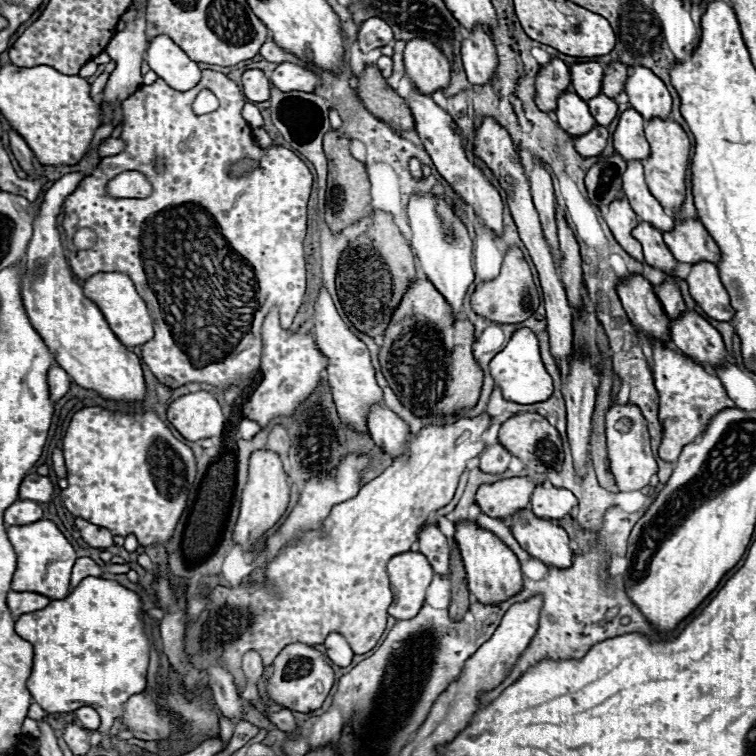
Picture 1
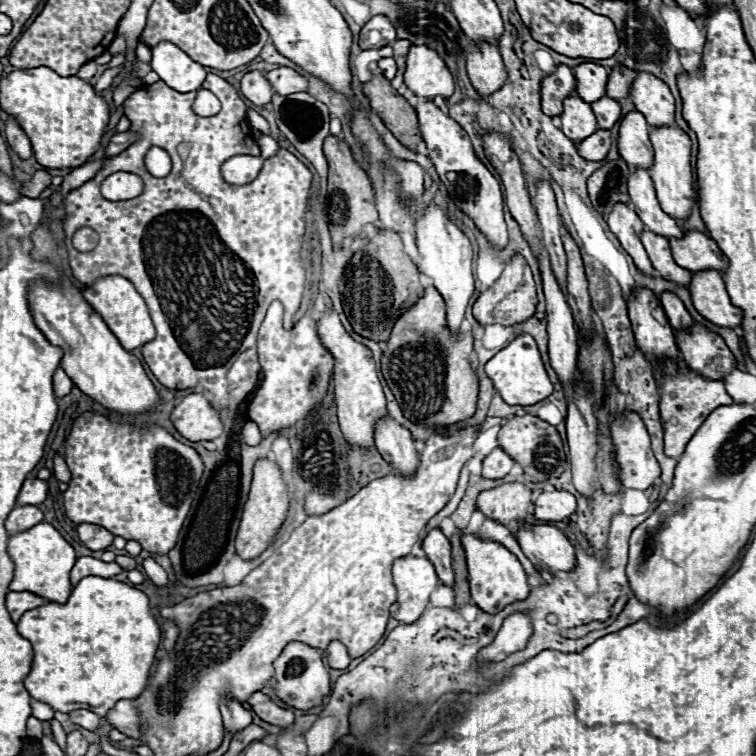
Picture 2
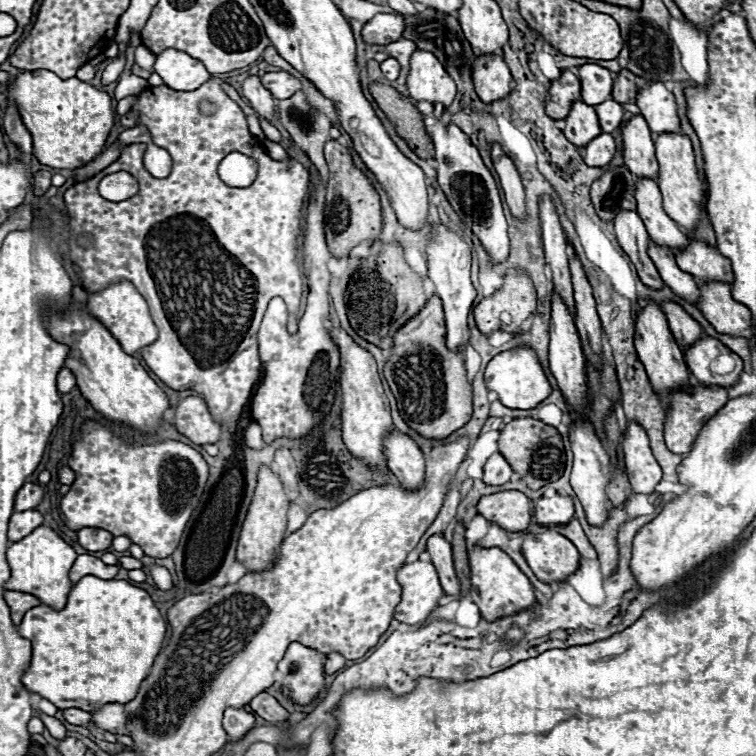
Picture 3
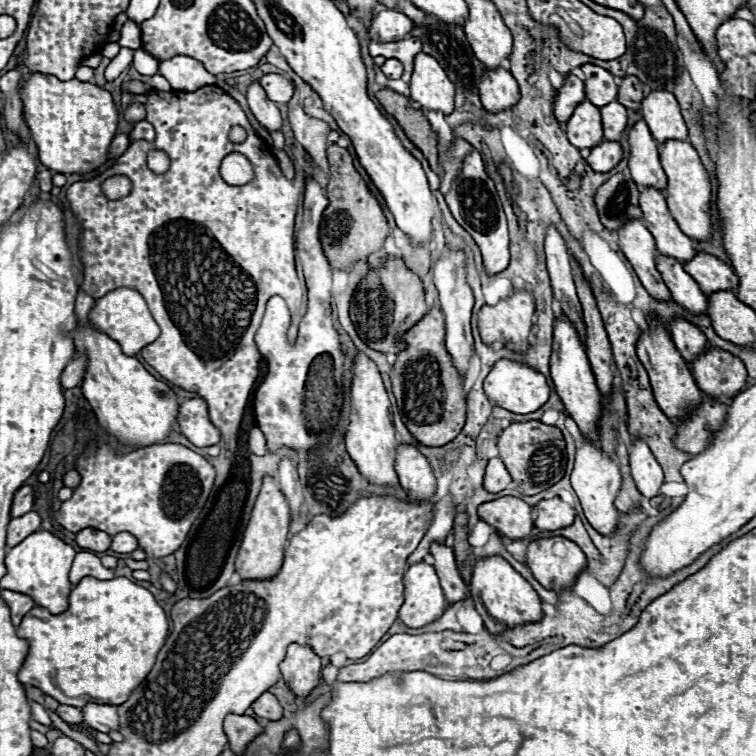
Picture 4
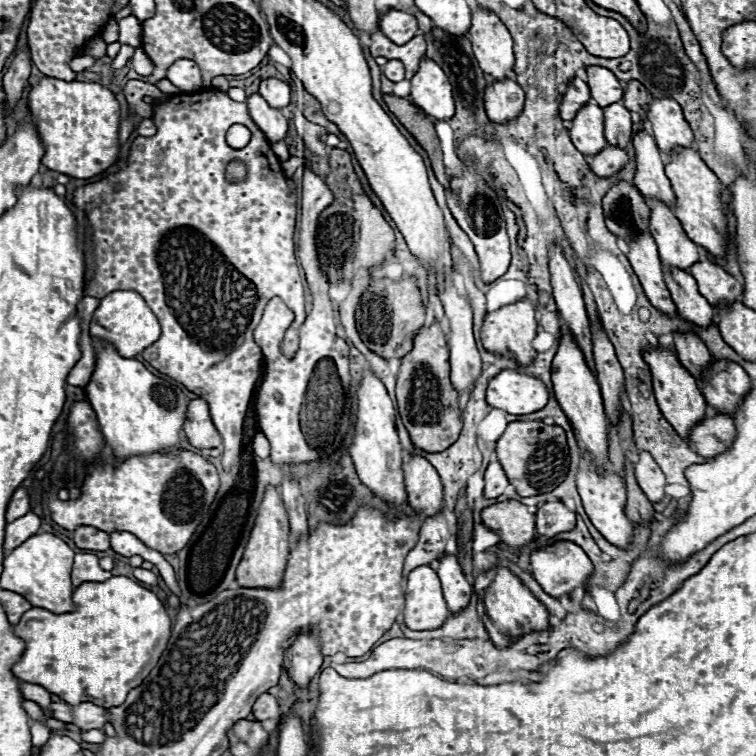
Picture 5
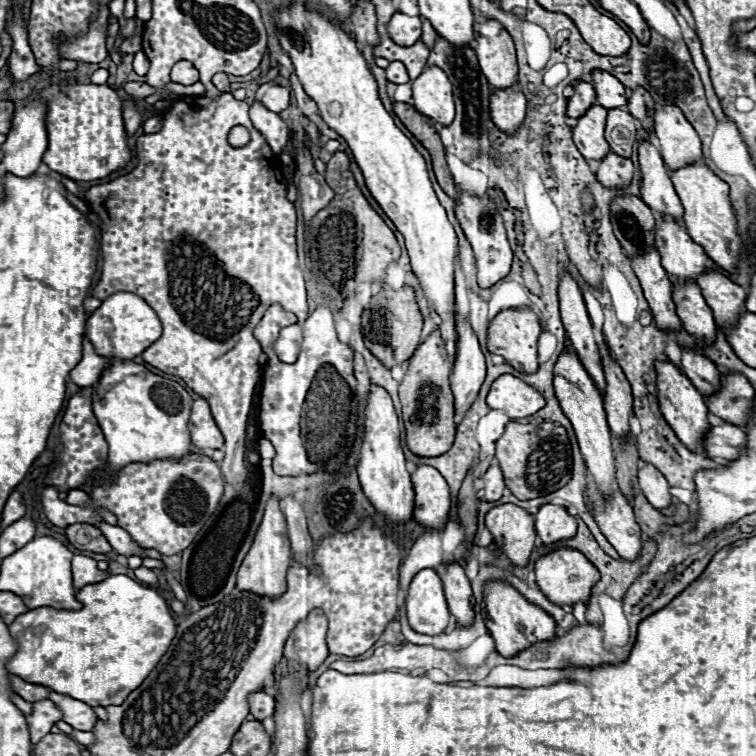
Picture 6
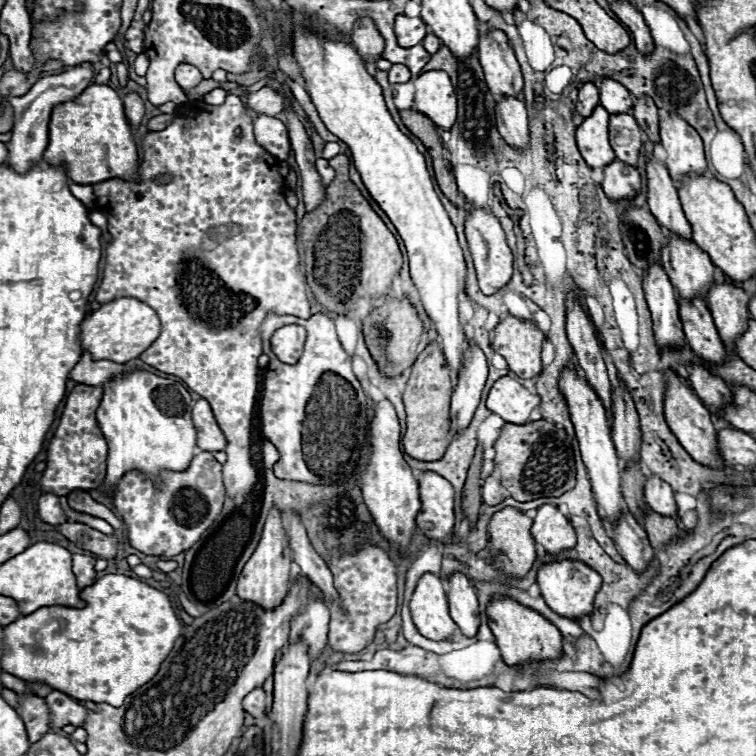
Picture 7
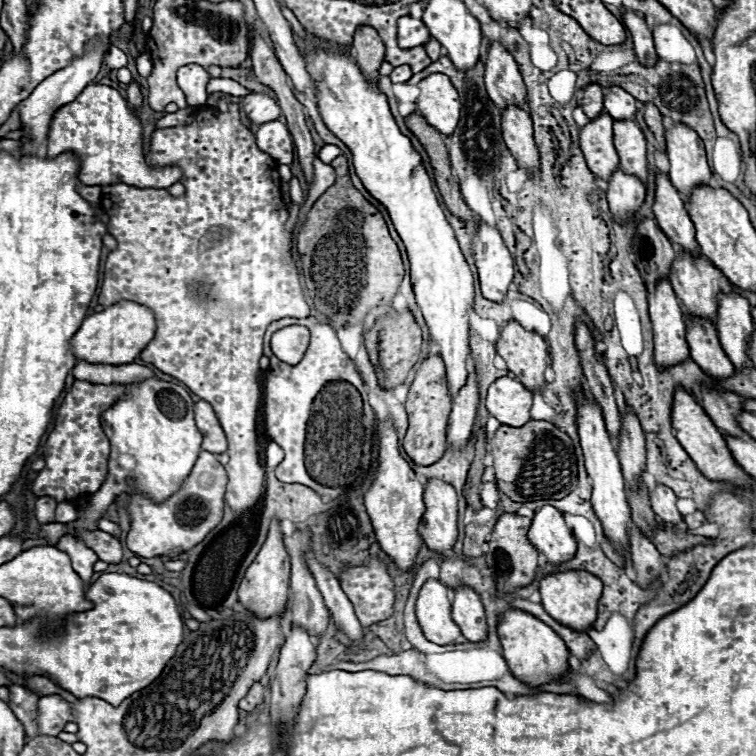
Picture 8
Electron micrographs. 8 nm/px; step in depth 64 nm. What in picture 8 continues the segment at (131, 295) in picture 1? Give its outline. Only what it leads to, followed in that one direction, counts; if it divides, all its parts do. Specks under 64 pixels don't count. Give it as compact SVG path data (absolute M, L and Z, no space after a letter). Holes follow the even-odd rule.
M118 302L108 306L104 312L88 316L82 322L80 330L70 340L70 352L76 360L84 360L88 364L130 364L146 348L146 342L154 338L154 330L154 314L146 310L146 306L138 306L136 302Z

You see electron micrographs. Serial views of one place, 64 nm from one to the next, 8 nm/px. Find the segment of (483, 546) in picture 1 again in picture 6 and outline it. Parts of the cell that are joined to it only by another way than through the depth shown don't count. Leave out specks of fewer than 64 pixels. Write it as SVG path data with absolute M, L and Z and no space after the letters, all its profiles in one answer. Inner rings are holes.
M490 582L490 584L486 584L484 602L482 602L482 614L484 614L486 626L488 626L494 642L496 642L496 650L504 658L514 658L532 644L550 642L550 640L556 638L556 622L552 620L552 616L548 616L542 608L530 604L522 594L518 594L506 582Z

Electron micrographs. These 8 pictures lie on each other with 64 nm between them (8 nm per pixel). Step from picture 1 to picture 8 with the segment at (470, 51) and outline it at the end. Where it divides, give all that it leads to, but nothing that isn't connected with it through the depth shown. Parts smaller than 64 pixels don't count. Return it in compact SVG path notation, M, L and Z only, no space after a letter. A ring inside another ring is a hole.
M510 106L502 114L502 136L522 172L534 174L540 170L540 152L534 142L534 126L528 110Z

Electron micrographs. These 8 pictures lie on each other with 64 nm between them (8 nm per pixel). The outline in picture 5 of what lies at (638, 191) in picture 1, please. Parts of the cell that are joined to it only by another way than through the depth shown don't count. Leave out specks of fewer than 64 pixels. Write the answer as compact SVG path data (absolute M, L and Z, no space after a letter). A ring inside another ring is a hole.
M646 200L650 206L650 234L654 236L664 266L690 272L700 262L700 248L690 242L674 212L658 200Z

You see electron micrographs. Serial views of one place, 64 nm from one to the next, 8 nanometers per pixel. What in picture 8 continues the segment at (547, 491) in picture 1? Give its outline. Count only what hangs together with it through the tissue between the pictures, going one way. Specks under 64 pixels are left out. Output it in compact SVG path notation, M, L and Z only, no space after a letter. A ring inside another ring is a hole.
M542 506L534 514L528 540L552 566L560 566L576 554L576 540L568 530L562 512L554 506Z

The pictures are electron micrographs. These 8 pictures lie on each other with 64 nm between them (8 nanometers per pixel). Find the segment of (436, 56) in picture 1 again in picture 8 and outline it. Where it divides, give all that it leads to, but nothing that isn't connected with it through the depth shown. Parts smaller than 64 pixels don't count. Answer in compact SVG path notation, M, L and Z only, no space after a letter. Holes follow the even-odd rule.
M430 74L420 84L420 96L416 100L418 114L426 118L440 134L450 136L460 120L462 102L446 74Z

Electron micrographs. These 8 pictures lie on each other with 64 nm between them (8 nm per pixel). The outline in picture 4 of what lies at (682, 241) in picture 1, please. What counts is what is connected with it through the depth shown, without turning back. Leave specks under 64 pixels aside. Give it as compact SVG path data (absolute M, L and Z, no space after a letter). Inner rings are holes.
M696 254L690 262L686 262L684 270L698 282L700 290L710 296L714 292L736 292L738 276L724 262L710 254Z

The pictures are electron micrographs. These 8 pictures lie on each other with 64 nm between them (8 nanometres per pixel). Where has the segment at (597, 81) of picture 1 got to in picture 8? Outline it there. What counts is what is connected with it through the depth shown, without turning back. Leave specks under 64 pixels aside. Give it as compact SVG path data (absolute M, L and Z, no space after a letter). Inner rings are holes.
M612 86L612 88L606 88L604 110L614 120L634 120L638 112L638 102L630 94L626 94L626 90Z

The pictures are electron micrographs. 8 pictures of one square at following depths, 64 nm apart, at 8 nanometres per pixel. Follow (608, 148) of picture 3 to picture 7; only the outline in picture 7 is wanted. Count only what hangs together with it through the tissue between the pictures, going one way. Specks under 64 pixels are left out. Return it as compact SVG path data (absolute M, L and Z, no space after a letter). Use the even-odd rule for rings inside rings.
M614 160L604 170L602 188L612 202L632 202L642 188L642 180L636 168Z

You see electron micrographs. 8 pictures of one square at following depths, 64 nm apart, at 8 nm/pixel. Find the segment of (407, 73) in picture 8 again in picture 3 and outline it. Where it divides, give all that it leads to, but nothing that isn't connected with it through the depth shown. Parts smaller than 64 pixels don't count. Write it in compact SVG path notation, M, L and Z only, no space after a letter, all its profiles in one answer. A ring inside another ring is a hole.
M386 58L386 60L380 64L380 68L382 68L382 72L384 72L384 76L386 76L388 80L396 80L398 74L400 74L400 64L398 64L398 60L394 60L394 58Z

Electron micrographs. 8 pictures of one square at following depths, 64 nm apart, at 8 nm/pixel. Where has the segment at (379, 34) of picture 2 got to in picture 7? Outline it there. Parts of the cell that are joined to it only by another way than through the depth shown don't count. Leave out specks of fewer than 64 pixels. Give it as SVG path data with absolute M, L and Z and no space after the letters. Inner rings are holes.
M398 14L394 22L394 32L402 48L412 48L426 38L426 24L420 18L408 18L404 14Z

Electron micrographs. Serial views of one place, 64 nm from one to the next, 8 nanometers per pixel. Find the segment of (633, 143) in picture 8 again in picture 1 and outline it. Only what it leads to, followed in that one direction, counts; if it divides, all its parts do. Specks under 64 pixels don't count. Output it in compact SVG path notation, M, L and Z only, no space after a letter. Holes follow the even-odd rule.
M598 94L596 98L588 100L588 106L600 126L610 126L610 122L618 116L618 104L604 94Z

